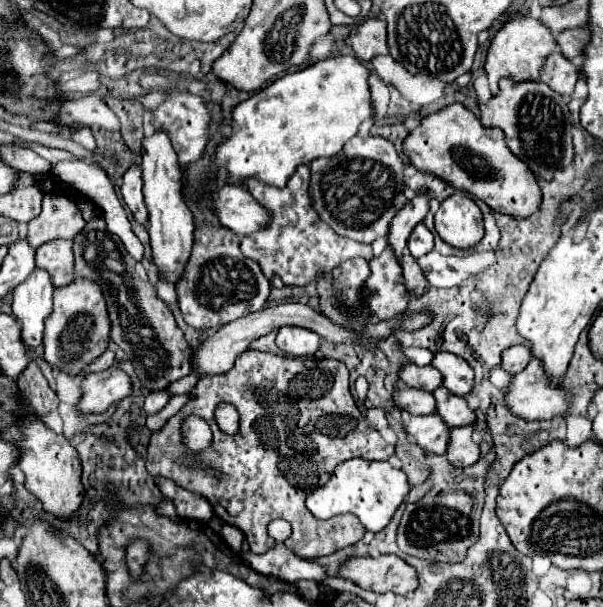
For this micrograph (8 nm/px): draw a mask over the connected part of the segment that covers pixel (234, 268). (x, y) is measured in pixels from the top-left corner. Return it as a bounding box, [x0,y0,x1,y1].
[176,224,270,332]

